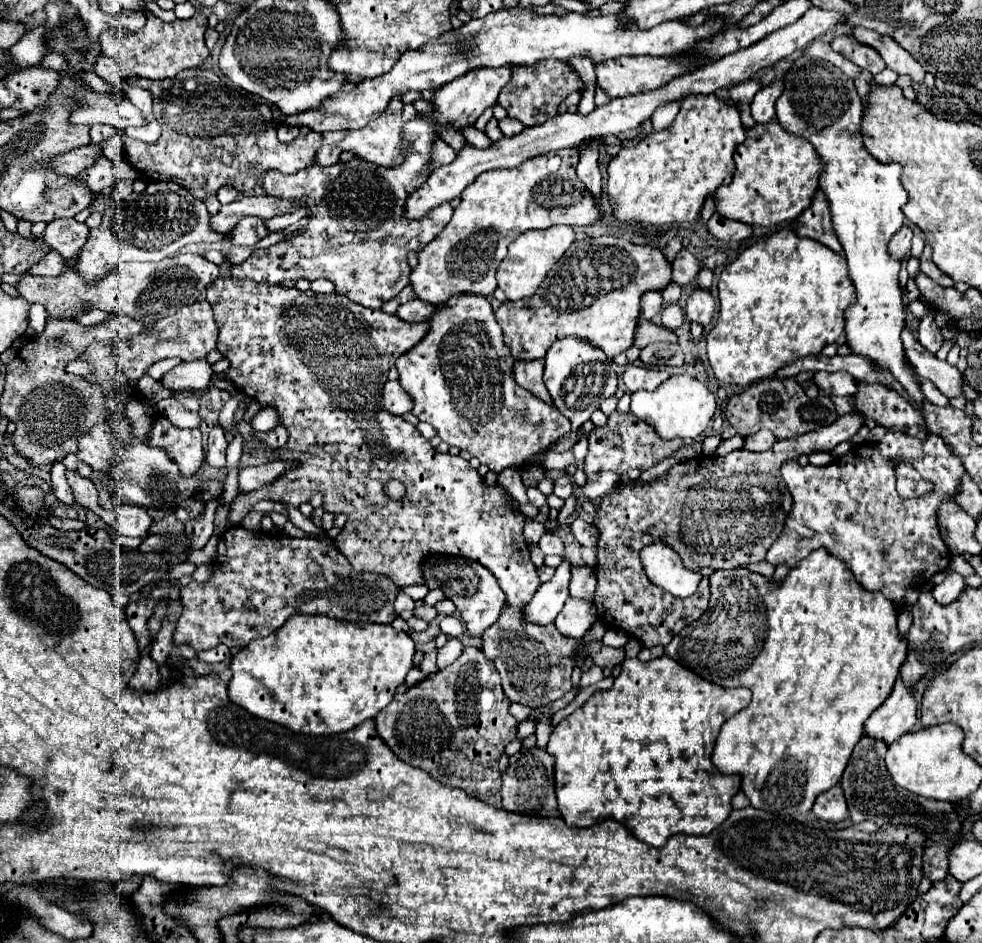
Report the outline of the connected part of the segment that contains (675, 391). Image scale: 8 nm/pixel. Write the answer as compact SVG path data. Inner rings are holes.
M674 375L664 381L664 385L660 385L656 391L636 391L632 395L630 411L642 421L650 423L662 439L680 437L694 441L704 433L710 419L714 417L716 395L710 393L704 383L690 375Z

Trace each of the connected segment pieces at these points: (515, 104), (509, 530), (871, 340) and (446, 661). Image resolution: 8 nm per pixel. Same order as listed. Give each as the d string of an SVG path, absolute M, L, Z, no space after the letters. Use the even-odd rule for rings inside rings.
M536 61L536 65L514 65L512 81L504 85L498 97L498 105L502 105L512 119L518 119L522 125L542 125L558 113L560 103L574 91L580 93L584 85L580 85L580 77L568 65L568 61Z
M218 277L210 285L208 303L212 305L214 321L220 327L218 351L224 353L232 363L230 369L220 377L232 379L234 385L248 397L258 399L266 407L274 407L282 417L282 425L290 431L290 439L282 449L270 449L260 441L256 449L252 449L252 455L258 459L274 457L300 461L298 467L286 471L272 485L236 497L232 503L230 521L240 525L250 505L256 501L270 497L274 501L300 507L302 503L310 501L314 491L318 491L324 497L324 511L346 513L350 517L342 533L336 537L336 547L346 555L356 571L384 573L398 587L404 587L424 583L422 561L428 557L428 551L462 555L464 559L484 565L506 593L504 613L500 613L502 617L482 635L482 651L496 665L504 695L510 701L528 707L544 707L566 695L574 687L570 675L574 669L578 641L556 633L554 625L530 625L530 621L520 617L520 611L540 587L536 567L530 561L530 549L522 535L524 515L514 513L506 505L508 493L504 489L498 485L486 487L478 471L472 469L468 461L462 457L452 457L450 453L438 453L414 425L380 407L382 387L388 381L388 369L402 353L412 349L428 333L430 323L406 323L396 315L356 305L338 293L316 295L310 289L282 289L280 285L232 277ZM390 479L398 479L406 487L404 497L398 501L384 493L384 485Z
M800 57L790 67L784 93L776 101L776 117L788 133L808 139L822 161L820 189L830 201L832 225L848 259L848 277L856 287L856 301L844 313L846 345L854 355L864 355L878 369L892 373L906 395L914 397L916 403L912 405L886 385L860 381L856 383L854 409L888 431L902 431L924 439L928 437L922 417L924 393L914 379L912 365L904 357L900 339L900 333L906 327L904 299L898 281L902 261L888 253L890 239L904 225L902 205L908 199L908 193L900 185L900 165L882 165L866 153L860 135L862 101L854 81L828 61Z
M450 639L444 647L438 649L438 669L444 669L446 665L452 665L460 653L464 651L464 645L460 639Z

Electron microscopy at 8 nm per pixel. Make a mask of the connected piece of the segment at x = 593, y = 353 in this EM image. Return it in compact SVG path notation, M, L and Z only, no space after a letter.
M566 337L556 341L544 359L544 385L550 391L556 409L570 419L572 427L578 429L590 415L600 407L600 403L616 393L618 379L612 367L612 361L600 353L598 347L592 347L576 337Z

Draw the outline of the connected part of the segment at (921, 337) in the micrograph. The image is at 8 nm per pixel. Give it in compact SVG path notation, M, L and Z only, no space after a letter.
M932 311L920 321L920 327L918 327L918 341L924 349L928 349L930 353L936 353L942 343L944 343L944 337L940 333L940 327L934 323L934 317L932 317Z

